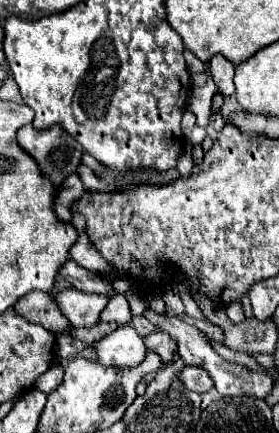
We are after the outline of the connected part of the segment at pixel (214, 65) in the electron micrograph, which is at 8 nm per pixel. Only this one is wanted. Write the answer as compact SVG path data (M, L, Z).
M215 54L211 60L211 74L213 74L213 82L217 86L217 90L223 96L231 96L235 93L235 64L229 62L223 54Z

